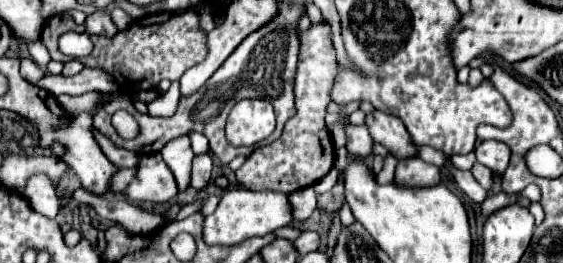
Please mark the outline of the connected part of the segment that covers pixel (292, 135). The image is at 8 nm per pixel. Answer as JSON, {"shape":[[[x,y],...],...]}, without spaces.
{"shape":[[[322,23],[318,27],[310,27],[310,31],[300,33],[300,59],[294,81],[296,95],[296,115],[286,121],[284,133],[270,145],[258,147],[246,163],[236,171],[236,179],[244,189],[260,191],[260,189],[276,189],[282,193],[294,193],[296,189],[304,189],[318,179],[322,179],[334,163],[332,141],[324,123],[328,89],[336,77],[336,55],[330,41],[330,27]]]}

